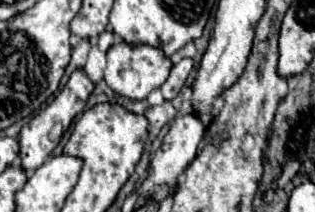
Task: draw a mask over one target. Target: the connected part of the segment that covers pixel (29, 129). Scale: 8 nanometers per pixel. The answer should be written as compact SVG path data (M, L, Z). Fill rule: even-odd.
M76 69L76 71L70 75L70 79L68 79L68 83L64 85L64 89L54 97L54 101L52 101L46 109L42 109L34 119L30 119L30 123L26 123L26 125L22 127L22 131L20 131L20 135L18 135L18 143L20 143L20 167L22 167L26 173L38 169L38 167L46 161L46 157L52 153L52 149L60 143L64 131L70 127L72 119L74 119L80 111L84 111L86 101L88 101L88 97L90 97L92 89L94 89L94 83L84 75L82 69Z

